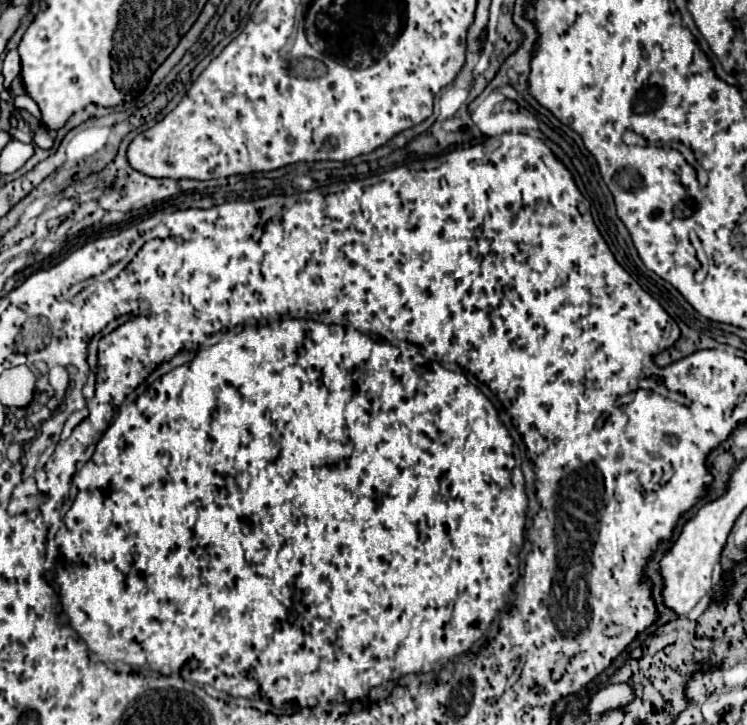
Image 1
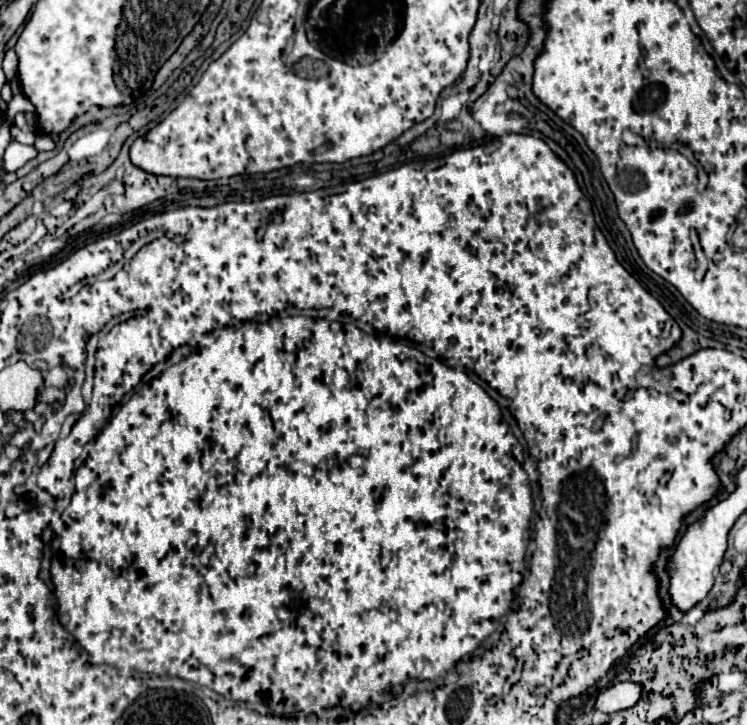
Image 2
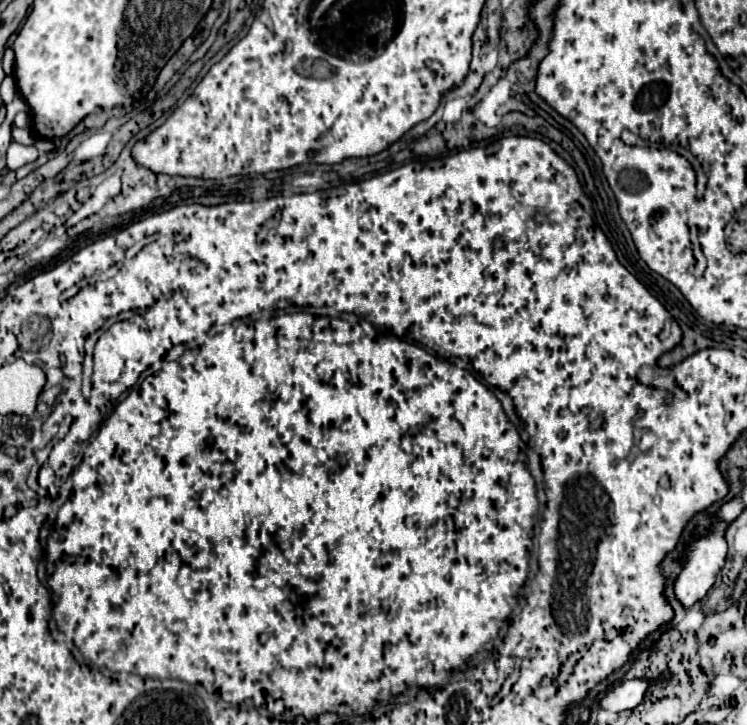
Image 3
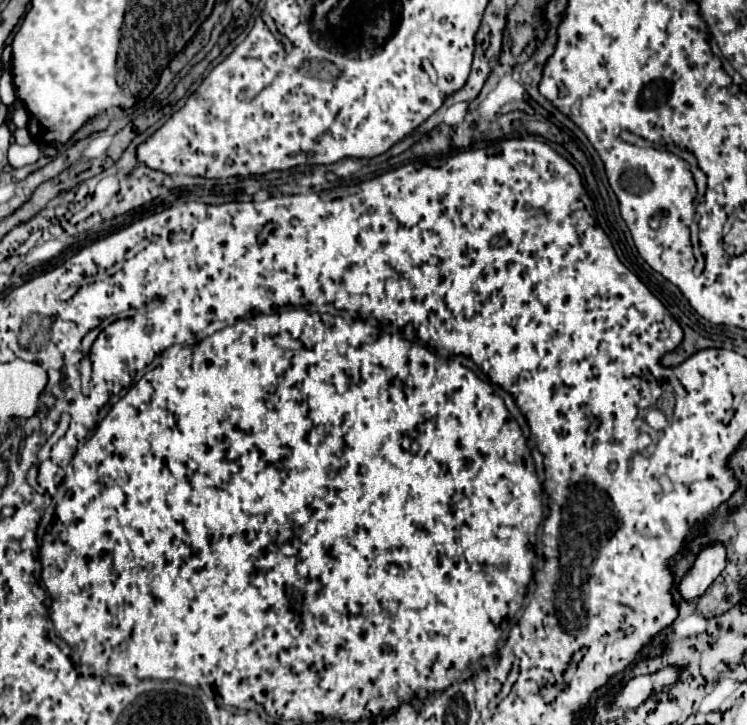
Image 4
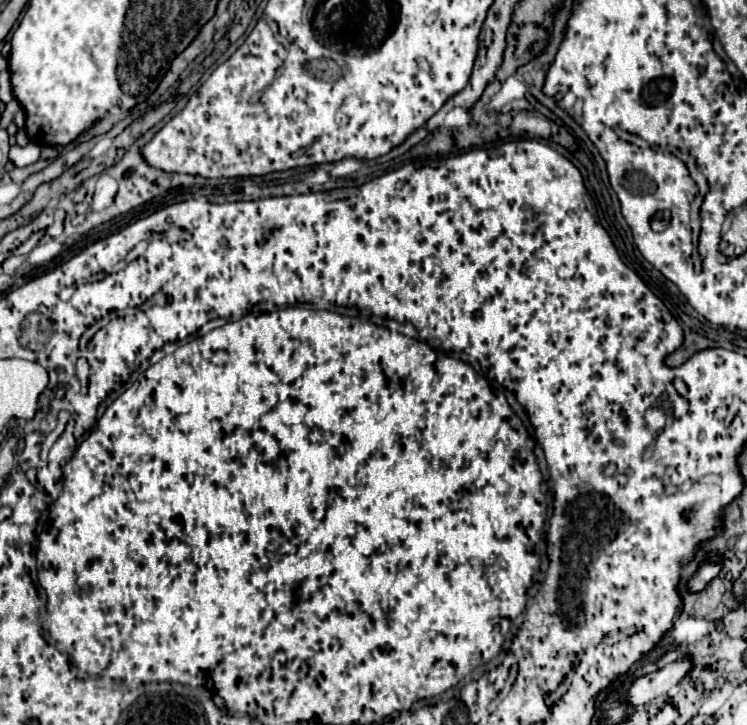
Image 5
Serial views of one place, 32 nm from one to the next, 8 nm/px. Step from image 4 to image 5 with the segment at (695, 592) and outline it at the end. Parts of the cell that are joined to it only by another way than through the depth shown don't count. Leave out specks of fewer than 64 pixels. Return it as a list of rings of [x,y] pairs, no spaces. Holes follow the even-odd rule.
[[[706,562],[706,564],[702,564],[700,570],[692,576],[692,580],[686,584],[686,592],[700,592],[700,590],[704,590],[704,586],[706,586],[712,578],[718,576],[720,568],[722,568],[720,562],[714,562],[714,564]]]

